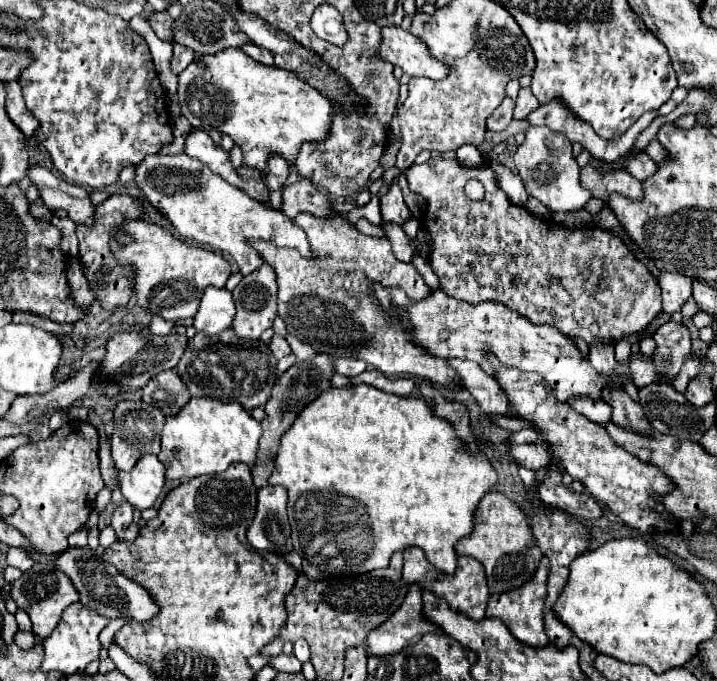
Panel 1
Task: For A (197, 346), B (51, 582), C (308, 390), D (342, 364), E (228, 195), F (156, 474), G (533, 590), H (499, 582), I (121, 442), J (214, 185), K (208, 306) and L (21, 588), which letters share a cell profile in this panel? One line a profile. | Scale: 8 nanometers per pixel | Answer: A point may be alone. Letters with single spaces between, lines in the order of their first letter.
A
B L
C
D
E J
F
G
H
I
K

